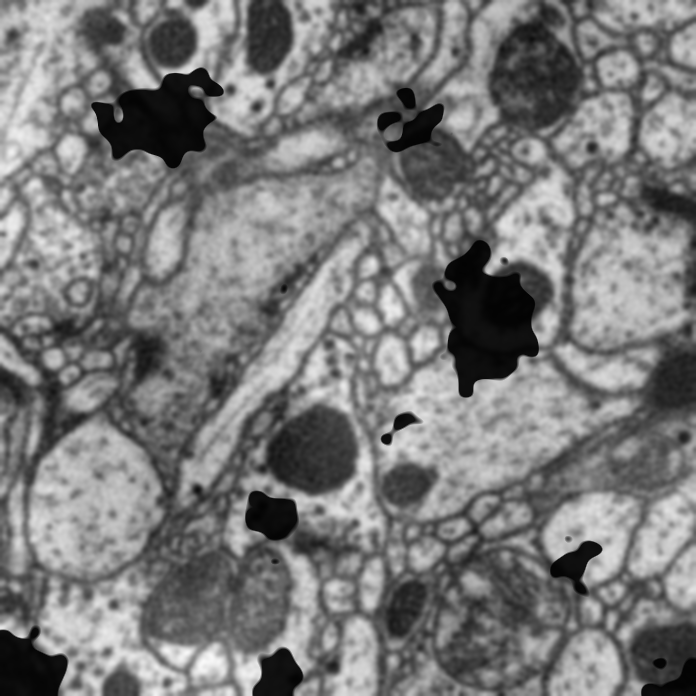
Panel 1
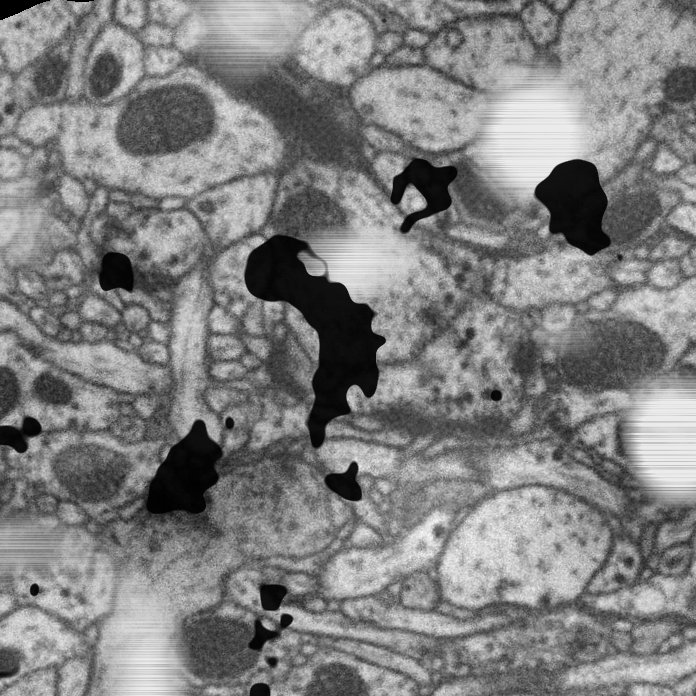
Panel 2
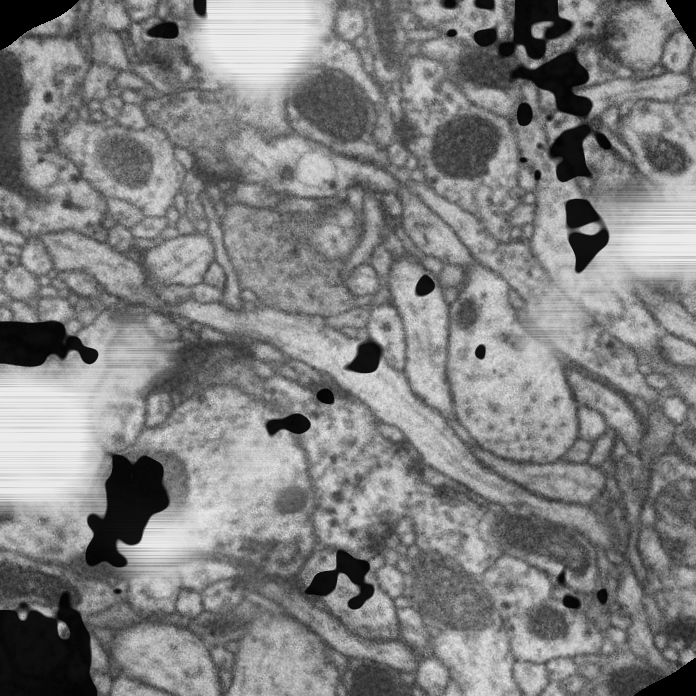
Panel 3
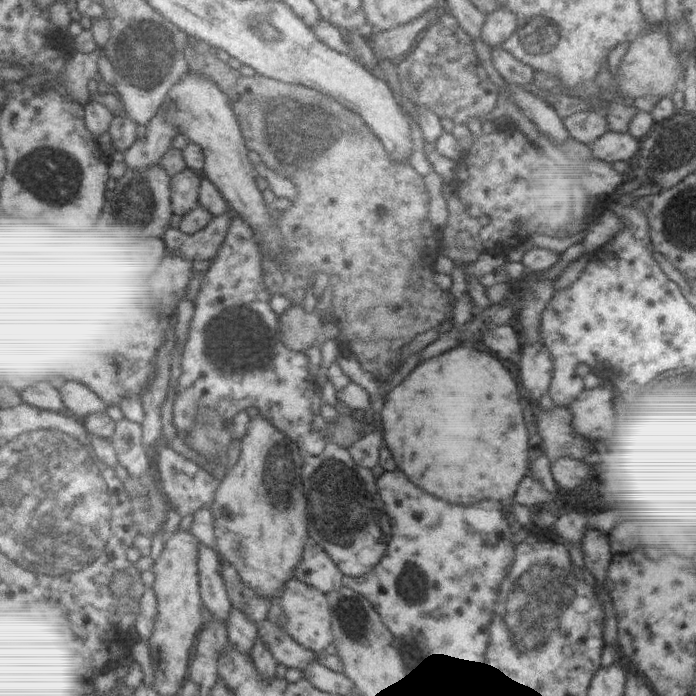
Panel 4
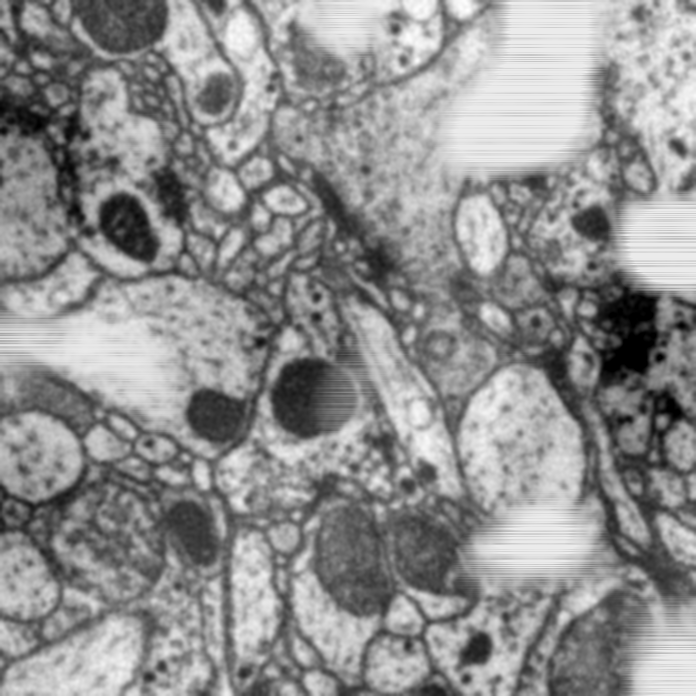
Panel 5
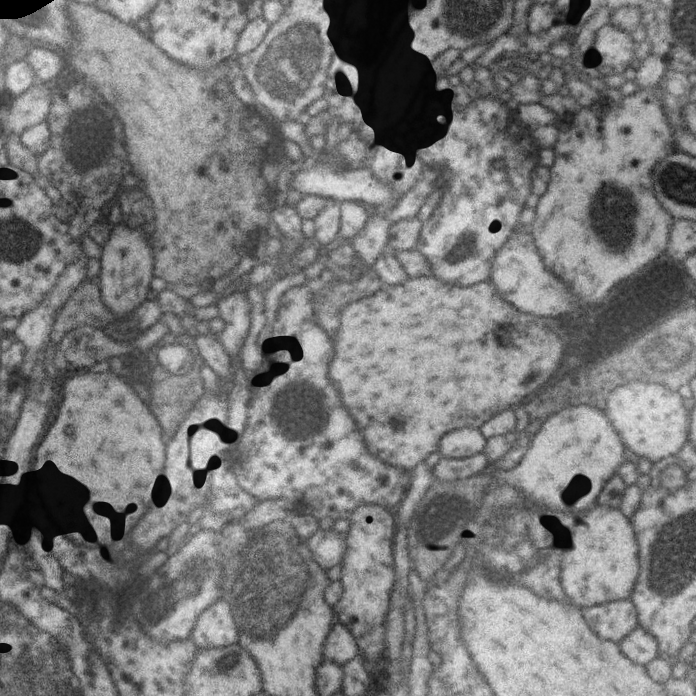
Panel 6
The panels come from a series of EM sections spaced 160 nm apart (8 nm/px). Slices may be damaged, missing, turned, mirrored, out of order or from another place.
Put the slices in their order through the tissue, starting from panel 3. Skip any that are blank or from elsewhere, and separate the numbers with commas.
3, 2, 6, 5, 1, 4

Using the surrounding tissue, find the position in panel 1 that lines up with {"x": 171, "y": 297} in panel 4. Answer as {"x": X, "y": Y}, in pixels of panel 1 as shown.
{"x": 389, "y": 405}

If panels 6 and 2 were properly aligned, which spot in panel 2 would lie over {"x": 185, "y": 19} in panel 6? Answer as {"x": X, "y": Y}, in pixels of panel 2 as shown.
{"x": 80, "y": 585}

